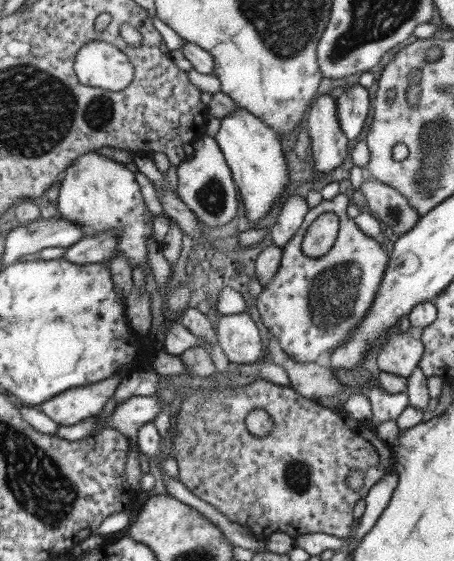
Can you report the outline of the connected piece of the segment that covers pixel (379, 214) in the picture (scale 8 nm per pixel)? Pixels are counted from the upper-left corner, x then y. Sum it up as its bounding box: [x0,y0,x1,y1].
[357,174,420,236]

